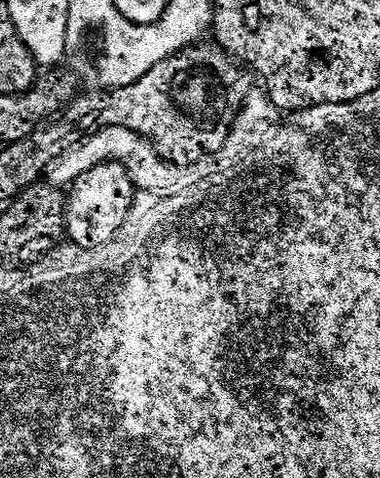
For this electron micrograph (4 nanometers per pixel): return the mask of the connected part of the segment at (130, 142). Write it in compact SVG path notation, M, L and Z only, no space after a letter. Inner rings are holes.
M110 126L84 135L81 141L63 150L61 156L51 162L47 178L55 186L65 188L74 185L85 172L111 161L122 163L130 171L136 189L144 193L172 194L180 189L183 182L180 178L182 174L180 167L165 161L150 141L124 126Z

